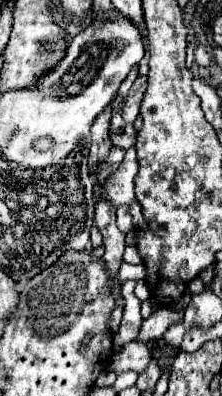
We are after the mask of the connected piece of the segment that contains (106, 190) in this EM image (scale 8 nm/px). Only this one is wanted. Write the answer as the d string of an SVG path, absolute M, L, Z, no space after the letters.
M131 146L119 164L105 180L103 184L95 184L95 194L109 200L113 208L121 204L133 204L135 194L133 194L133 178L137 174L137 158L135 158L135 146Z

